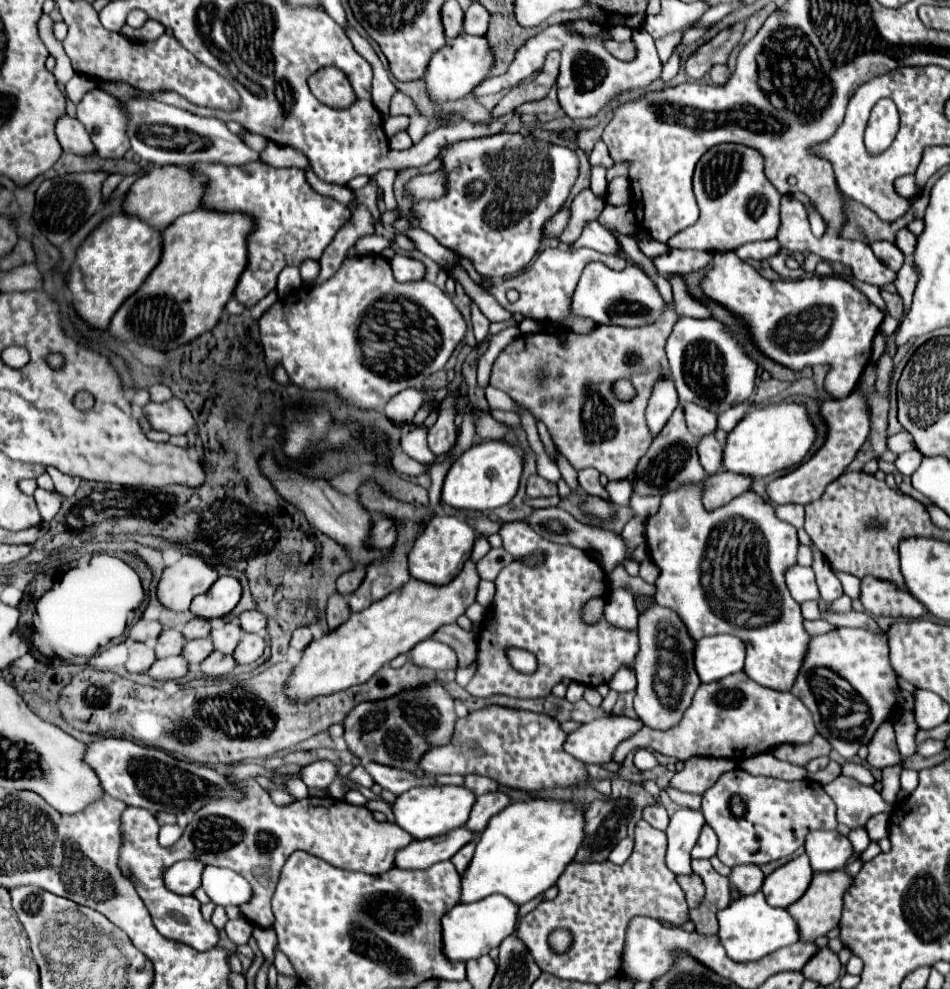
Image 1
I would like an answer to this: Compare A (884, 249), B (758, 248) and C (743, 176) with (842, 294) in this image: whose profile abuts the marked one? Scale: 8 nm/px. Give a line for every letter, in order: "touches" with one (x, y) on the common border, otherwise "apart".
A: apart
B: touches (739, 257)
C: touches (723, 251)

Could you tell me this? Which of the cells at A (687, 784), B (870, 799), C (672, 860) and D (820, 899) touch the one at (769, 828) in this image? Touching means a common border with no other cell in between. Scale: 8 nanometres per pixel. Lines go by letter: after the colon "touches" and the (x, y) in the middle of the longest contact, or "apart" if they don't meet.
A: touches (717, 780)
B: touches (832, 803)
C: touches (703, 816)
D: apart

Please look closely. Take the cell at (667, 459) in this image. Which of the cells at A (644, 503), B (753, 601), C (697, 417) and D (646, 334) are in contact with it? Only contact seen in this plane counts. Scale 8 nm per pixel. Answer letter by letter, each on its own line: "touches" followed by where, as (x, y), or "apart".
A: touches (646, 495)
B: touches (682, 483)
C: touches (687, 425)
D: touches (642, 456)

